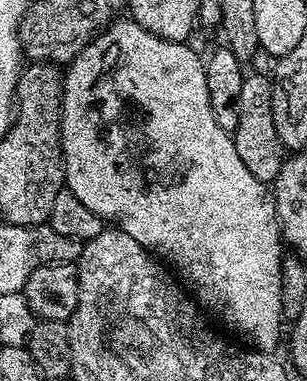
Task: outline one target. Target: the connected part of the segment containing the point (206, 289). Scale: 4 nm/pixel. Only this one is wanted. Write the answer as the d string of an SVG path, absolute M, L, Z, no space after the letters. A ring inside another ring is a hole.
M117 17L72 58L62 75L64 100L60 106L60 148L64 154L64 181L67 190L72 191L74 197L78 197L82 205L86 205L86 209L93 211L102 220L113 219L116 222L113 224L119 230L130 233L130 237L134 237L138 245L142 245L147 251L152 252L153 256L159 257L165 264L175 268L182 279L184 274L183 282L189 288L192 286L196 290L195 302L209 316L216 315L218 322L225 323L232 331L237 331L249 348L272 353L277 350L275 347L279 343L281 346L282 343L282 335L280 339L282 236L280 222L276 220L276 200L270 194L269 188L259 183L254 173L250 173L250 169L242 165L242 157L238 157L235 138L229 132L218 129L218 121L214 121L214 113L210 105L210 89L206 89L205 60L199 59L195 49L187 47L188 45L184 41L159 39L154 33L142 29L142 25L138 25L131 17Z

